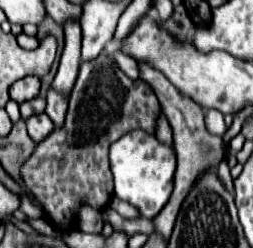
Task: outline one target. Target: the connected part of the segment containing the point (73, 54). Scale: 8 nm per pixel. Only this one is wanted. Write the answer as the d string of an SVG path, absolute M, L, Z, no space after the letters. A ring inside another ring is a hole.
M69 19L63 23L63 29L65 29L65 49L59 61L53 89L69 97L81 65L81 23L79 19Z

